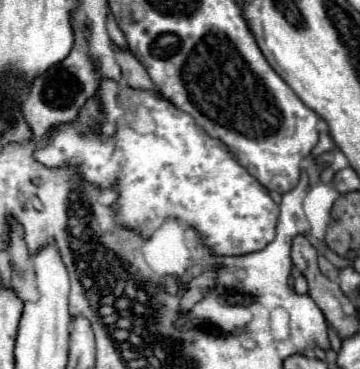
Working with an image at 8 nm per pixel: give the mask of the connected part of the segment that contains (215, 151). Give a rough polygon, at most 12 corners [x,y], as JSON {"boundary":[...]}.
{"boundary":[[160,92],[101,107],[34,158],[118,190],[150,238],[182,220],[214,256],[274,240],[278,206]]}

